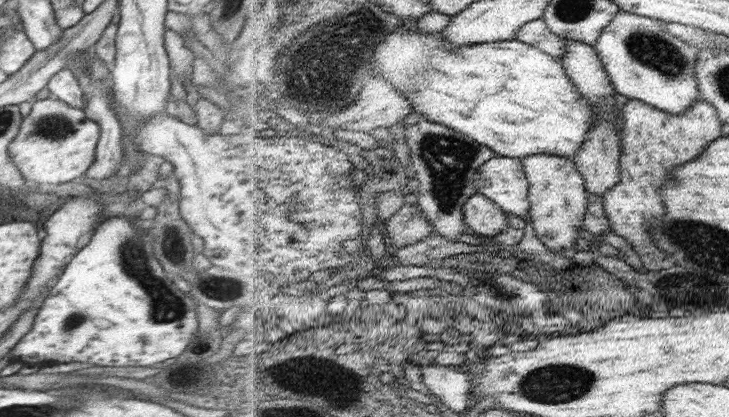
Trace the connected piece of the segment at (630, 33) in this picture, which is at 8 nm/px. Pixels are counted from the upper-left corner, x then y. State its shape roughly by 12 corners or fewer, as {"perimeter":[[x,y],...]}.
{"perimeter":[[622,10],[596,47],[623,100],[696,104],[698,49]]}

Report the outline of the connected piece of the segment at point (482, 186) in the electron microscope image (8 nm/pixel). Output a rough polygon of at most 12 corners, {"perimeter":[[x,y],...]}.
{"perimeter":[[497,155],[475,176],[508,214],[531,212],[523,159]]}

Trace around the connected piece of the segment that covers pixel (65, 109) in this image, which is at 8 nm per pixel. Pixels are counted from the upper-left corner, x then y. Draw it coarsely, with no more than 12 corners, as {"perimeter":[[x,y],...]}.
{"perimeter":[[49,96],[9,144],[22,178],[54,186],[94,162],[99,124]]}

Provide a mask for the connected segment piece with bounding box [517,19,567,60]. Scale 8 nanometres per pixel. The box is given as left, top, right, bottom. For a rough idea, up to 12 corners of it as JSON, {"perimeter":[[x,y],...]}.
{"perimeter":[[546,19],[528,23],[517,36],[559,59],[566,58],[566,38]]}

